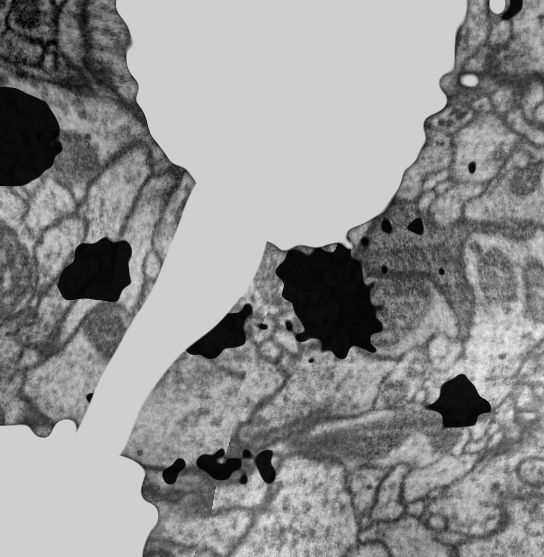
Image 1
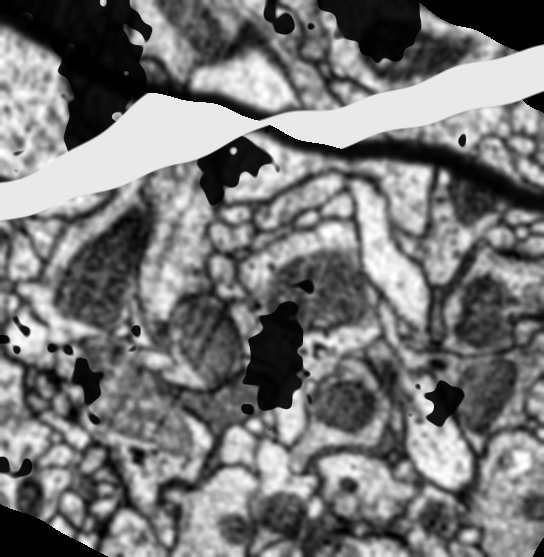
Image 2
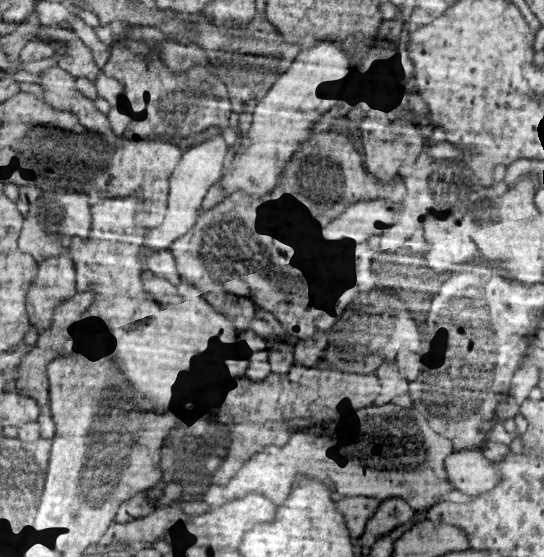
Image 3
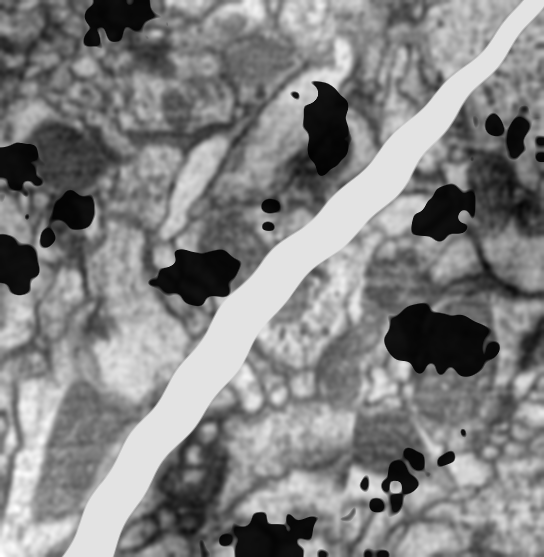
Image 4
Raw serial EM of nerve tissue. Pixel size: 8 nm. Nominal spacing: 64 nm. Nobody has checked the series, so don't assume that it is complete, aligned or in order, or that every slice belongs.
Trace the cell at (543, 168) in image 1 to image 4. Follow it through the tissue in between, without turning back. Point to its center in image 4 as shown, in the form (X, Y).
(531, 256)

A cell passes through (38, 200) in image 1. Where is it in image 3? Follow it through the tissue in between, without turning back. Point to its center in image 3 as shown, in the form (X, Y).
(54, 221)

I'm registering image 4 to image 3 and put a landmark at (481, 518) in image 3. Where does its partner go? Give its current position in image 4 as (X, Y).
(471, 516)

